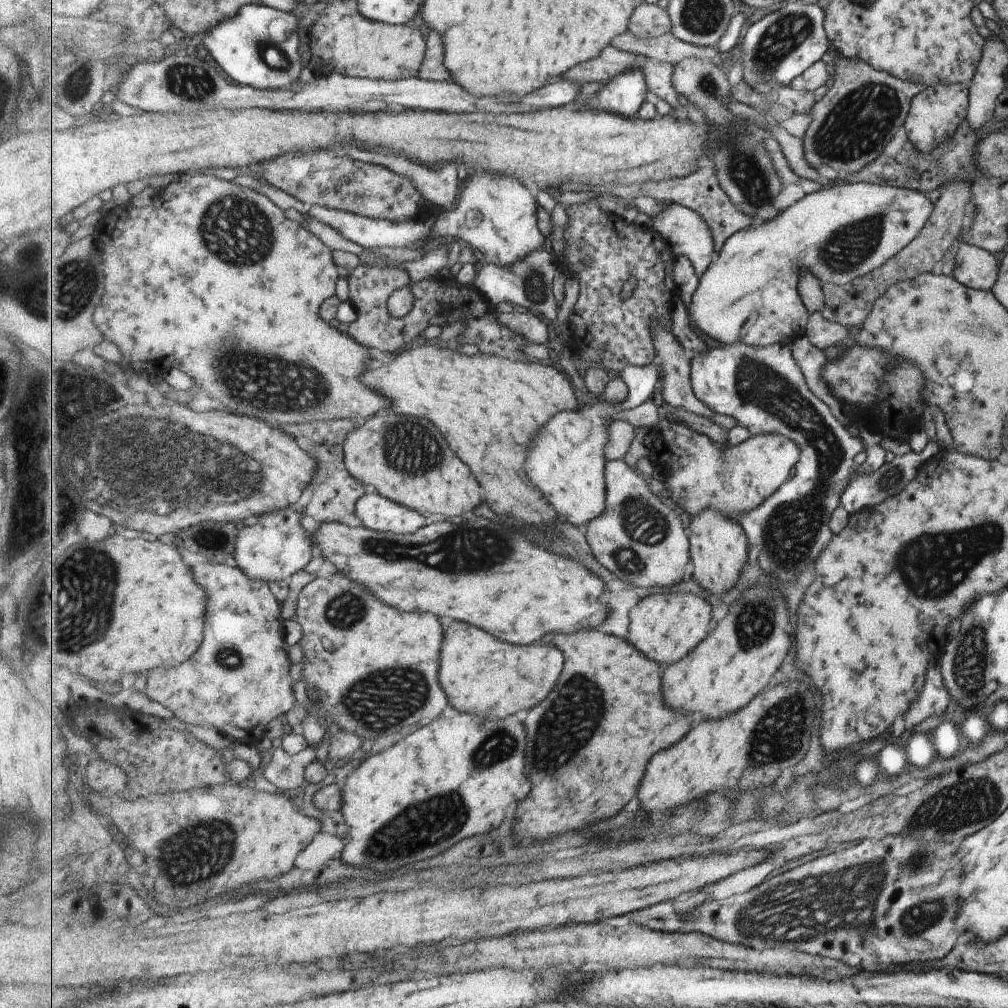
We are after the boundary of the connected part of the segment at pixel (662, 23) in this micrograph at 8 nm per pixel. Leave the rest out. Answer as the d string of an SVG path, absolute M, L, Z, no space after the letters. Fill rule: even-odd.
M643 3L629 20L629 31L639 38L659 38L673 34L673 22L668 16L668 9L657 4Z

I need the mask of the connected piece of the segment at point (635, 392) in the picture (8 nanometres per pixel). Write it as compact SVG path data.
M627 366L619 373L620 378L629 388L627 398L621 403L619 410L629 410L650 400L663 378L663 366Z

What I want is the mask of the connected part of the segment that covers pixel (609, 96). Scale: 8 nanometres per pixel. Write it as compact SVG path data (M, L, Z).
M633 68L613 78L605 87L596 92L589 100L577 100L573 103L575 110L605 110L619 114L623 118L638 116L641 106L647 102L649 84L641 68Z

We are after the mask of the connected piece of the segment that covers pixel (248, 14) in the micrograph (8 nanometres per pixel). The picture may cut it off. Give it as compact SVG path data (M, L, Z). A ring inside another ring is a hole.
M258 4L243 6L235 18L207 30L203 40L209 55L236 83L263 90L295 86L303 72L300 43L295 14Z

